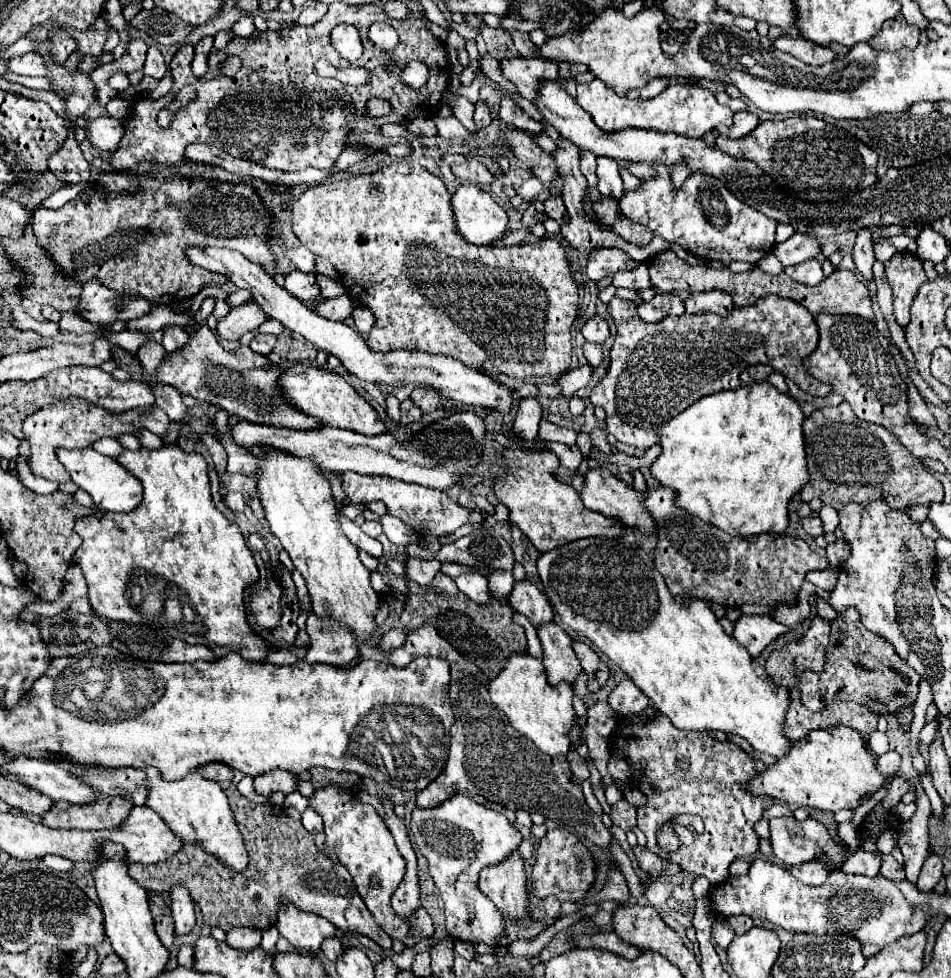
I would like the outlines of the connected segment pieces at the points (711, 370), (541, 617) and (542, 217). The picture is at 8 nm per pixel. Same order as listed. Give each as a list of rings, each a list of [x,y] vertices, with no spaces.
[[[767,295],[757,299],[751,307],[733,309],[727,317],[699,313],[699,315],[679,315],[667,317],[657,323],[645,323],[639,319],[633,301],[625,301],[615,297],[609,305],[609,315],[615,321],[617,335],[611,347],[611,365],[609,373],[601,379],[601,383],[591,391],[591,403],[603,407],[607,413],[607,431],[621,443],[633,445],[637,449],[647,451],[651,445],[659,441],[657,429],[669,419],[677,417],[697,399],[739,387],[739,371],[749,367],[749,363],[771,365],[775,371],[783,373],[791,381],[795,381],[803,391],[819,397],[827,397],[833,387],[829,383],[821,383],[807,373],[803,367],[803,359],[809,357],[819,343],[819,327],[813,315],[793,299],[783,299],[779,295]]]
[[[527,579],[515,581],[513,593],[509,595],[509,603],[517,613],[525,615],[535,627],[545,621],[551,621],[555,615],[551,603],[545,599],[545,595]]]
[[[531,204],[523,214],[521,222],[525,227],[530,227],[536,223],[544,223],[548,219],[547,215],[536,211],[535,206]]]

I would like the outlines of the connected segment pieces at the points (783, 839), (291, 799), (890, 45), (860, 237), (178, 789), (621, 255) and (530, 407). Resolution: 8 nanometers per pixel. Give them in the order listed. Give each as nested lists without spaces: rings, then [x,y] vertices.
[[[777,817],[769,821],[769,831],[773,855],[789,867],[815,859],[821,853],[827,853],[829,857],[839,855],[837,867],[845,859],[845,849],[833,843],[827,829],[811,817],[805,821],[797,821],[795,817]]]
[[[293,792],[285,796],[283,807],[293,807],[299,813],[303,813],[309,805],[308,798],[299,792]]]
[[[897,15],[883,23],[881,33],[871,37],[869,45],[875,51],[899,51],[903,47],[915,49],[919,45],[919,29],[907,25],[903,15]]]
[[[861,231],[857,233],[857,243],[853,247],[853,259],[855,259],[855,265],[857,265],[857,271],[869,281],[873,277],[873,261],[875,261],[875,255],[873,255],[873,235],[871,231]]]
[[[155,767],[143,769],[147,775],[147,807],[155,809],[179,835],[185,843],[199,841],[203,843],[203,849],[211,855],[215,855],[219,861],[223,861],[233,871],[243,871],[247,865],[247,851],[243,847],[241,833],[235,825],[233,813],[227,803],[227,795],[219,787],[219,783],[205,779],[201,775],[201,769],[191,771],[181,781],[165,781],[163,775]]]
[[[599,247],[599,249],[593,249],[589,251],[589,257],[587,257],[587,277],[591,281],[599,281],[607,275],[613,275],[617,271],[625,271],[625,269],[633,269],[635,267],[635,261],[621,249],[605,249],[605,247]]]
[[[525,397],[519,401],[517,415],[513,421],[513,433],[519,439],[535,439],[541,421],[541,405],[535,397]]]

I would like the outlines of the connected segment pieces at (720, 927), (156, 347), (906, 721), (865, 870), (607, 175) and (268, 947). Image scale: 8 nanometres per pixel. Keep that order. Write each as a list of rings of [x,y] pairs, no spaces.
[[[715,919],[715,923],[713,923],[713,939],[717,941],[717,945],[721,949],[727,949],[729,943],[733,941],[733,937],[735,937],[735,933],[733,933],[731,925],[725,919]]]
[[[147,339],[147,343],[138,350],[137,357],[143,363],[145,371],[149,375],[155,375],[155,369],[159,367],[159,363],[161,363],[165,354],[167,355],[161,344],[155,342],[155,339]]]
[[[905,705],[905,707],[897,709],[897,711],[895,711],[895,717],[897,717],[897,721],[899,721],[899,725],[901,725],[903,729],[909,729],[909,725],[911,725],[911,721],[913,721],[913,705]]]
[[[857,849],[853,855],[849,855],[845,859],[845,863],[841,865],[841,871],[843,873],[853,873],[853,875],[869,875],[869,877],[873,877],[873,875],[879,873],[879,865],[881,865],[879,855]]]
[[[597,157],[597,177],[599,177],[599,193],[609,195],[613,199],[621,199],[623,195],[623,179],[619,175],[619,163],[615,159]]]
[[[275,926],[262,931],[262,940],[260,946],[269,954],[276,954],[276,942],[280,934]]]

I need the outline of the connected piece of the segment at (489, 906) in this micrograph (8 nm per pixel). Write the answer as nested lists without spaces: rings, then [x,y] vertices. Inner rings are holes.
[[[459,793],[435,809],[417,807],[413,811],[411,831],[419,851],[429,861],[429,873],[445,903],[447,935],[459,941],[497,947],[498,937],[504,933],[504,920],[494,903],[477,887],[477,879],[481,869],[505,861],[519,849],[523,841],[521,831],[503,813]]]

